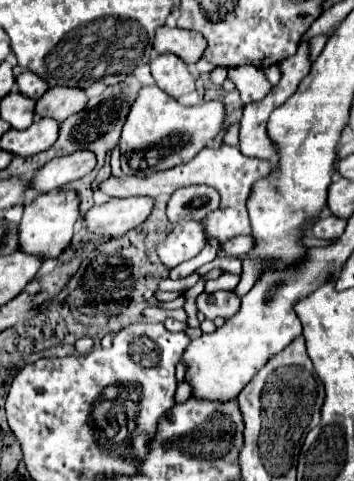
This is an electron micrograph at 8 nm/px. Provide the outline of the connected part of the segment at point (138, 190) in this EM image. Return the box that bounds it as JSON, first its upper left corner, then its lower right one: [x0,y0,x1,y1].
[100,144,276,244]

